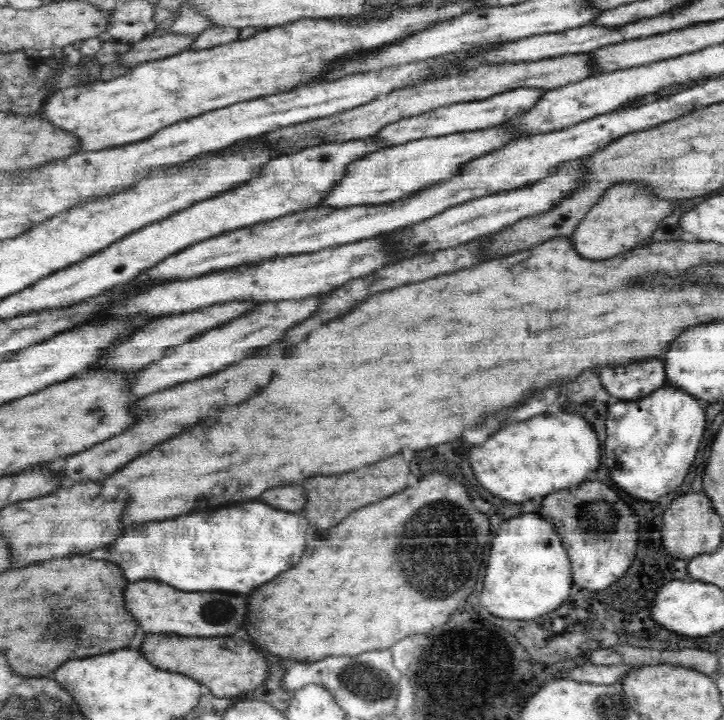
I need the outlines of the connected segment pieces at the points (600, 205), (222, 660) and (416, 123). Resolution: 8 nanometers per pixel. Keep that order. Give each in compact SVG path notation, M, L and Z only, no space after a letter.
M620 183L609 187L607 194L582 218L569 237L572 244L576 244L574 248L584 252L584 256L592 256L592 260L612 258L622 250L636 248L678 206L678 200L664 200L662 196L650 194L643 184L638 183Z
M150 634L142 642L142 654L146 660L160 669L176 674L184 674L196 680L210 680L204 682L204 688L221 699L228 699L255 689L266 680L266 660L250 642L242 642L240 646L232 646L228 636L214 636L214 638L194 638L194 636L166 636L166 634Z
M526 87L515 88L506 92L501 92L487 99L476 100L469 103L449 104L448 106L438 107L421 115L409 116L395 123L388 123L375 136L383 140L389 147L398 146L411 140L424 137L437 137L450 133L462 131L473 131L504 123L516 114L528 112L534 108L534 104L542 98L546 90L543 88Z

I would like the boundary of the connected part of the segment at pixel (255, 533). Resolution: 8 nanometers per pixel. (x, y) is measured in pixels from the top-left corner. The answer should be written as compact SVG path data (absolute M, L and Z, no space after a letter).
M244 502L240 506L230 506L216 512L196 512L168 518L162 522L146 521L136 528L128 528L126 533L108 547L96 548L84 554L94 560L112 562L122 568L128 580L164 580L178 590L200 592L200 590L230 590L246 594L256 590L260 584L280 576L300 562L306 550L306 517L302 512L282 512L270 508L262 502Z

